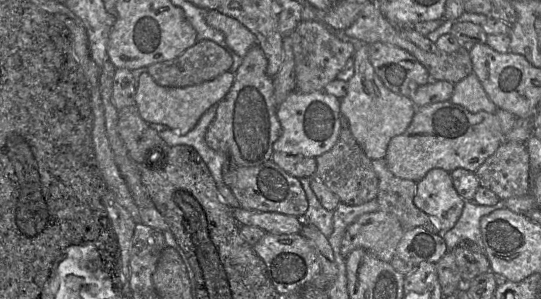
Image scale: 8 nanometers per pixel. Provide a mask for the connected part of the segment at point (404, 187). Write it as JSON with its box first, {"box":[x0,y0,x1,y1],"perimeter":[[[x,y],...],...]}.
{"box":[371,157,440,234],"perimeter":[[[385,157],[371,161],[378,177],[379,209],[393,214],[404,231],[422,227],[429,232],[439,234],[440,229],[435,220],[414,204],[417,182],[395,176],[389,170]]]}

